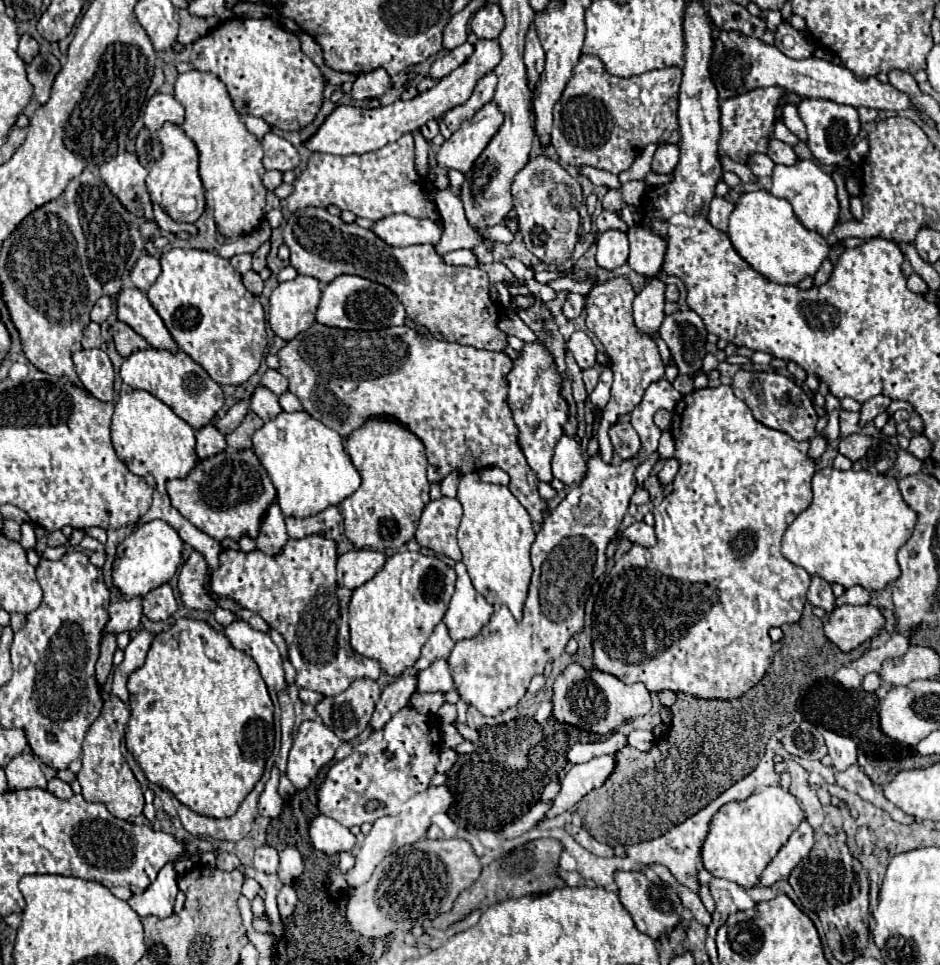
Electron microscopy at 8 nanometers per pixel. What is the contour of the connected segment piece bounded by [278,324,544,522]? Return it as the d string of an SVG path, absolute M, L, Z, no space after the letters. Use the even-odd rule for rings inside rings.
M312 324L300 332L284 348L278 350L278 372L288 378L288 390L302 402L302 408L328 428L348 438L372 414L388 414L406 424L424 444L428 458L428 478L440 482L448 472L474 472L488 466L498 466L510 474L512 494L528 510L534 522L544 518L544 500L538 494L538 478L526 464L518 446L518 430L506 406L506 372L512 360L502 352L476 350L446 340L436 340L432 334L420 334L412 326L384 328L380 332L354 332Z

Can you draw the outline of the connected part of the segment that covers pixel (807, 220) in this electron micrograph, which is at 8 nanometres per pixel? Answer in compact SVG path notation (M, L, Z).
M796 160L796 164L792 164L792 166L782 166L782 164L774 166L770 192L778 198L788 200L794 208L796 218L806 228L810 228L822 236L828 236L838 222L840 206L838 206L838 198L836 198L836 184L830 174L826 174L818 168L818 164L814 160Z

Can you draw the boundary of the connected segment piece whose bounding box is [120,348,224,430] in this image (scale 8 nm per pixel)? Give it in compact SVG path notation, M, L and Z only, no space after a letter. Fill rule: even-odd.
M144 348L130 354L122 368L120 376L124 384L130 388L140 388L162 400L166 406L170 406L182 420L186 420L194 430L200 430L212 422L216 412L224 406L224 394L222 388L208 376L208 372L196 364L186 352L168 352L168 350L156 350L156 348Z

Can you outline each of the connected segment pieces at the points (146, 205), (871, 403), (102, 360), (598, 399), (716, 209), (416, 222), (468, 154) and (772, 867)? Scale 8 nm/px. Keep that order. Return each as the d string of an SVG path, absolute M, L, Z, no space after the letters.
M120 152L118 156L114 156L112 160L108 160L106 164L100 166L100 176L102 180L106 182L106 186L112 190L114 196L118 196L118 200L136 216L146 216L146 218L152 218L152 206L150 206L150 196L148 196L148 190L146 190L146 176L148 176L148 170L144 166L140 166L136 154L132 152Z
M874 396L874 398L870 398L868 402L864 402L862 408L860 408L860 426L872 424L878 414L886 412L886 408L888 408L890 402L892 402L892 400L886 398L886 396Z
M80 350L72 354L78 378L88 394L102 402L114 400L114 368L104 350Z
M610 366L600 374L600 380L598 380L598 386L594 388L594 392L590 394L590 400L596 408L604 408L608 398L610 398L610 386L612 386L612 370Z
M714 198L710 202L710 210L708 210L708 222L716 228L716 230L722 230L726 232L728 228L728 216L730 212L734 210L734 204L724 200L724 198Z
M390 214L372 226L372 232L388 242L388 246L412 246L412 244L436 244L442 236L442 228L432 220L412 218L408 214Z
M494 102L484 104L470 120L462 122L450 140L442 144L438 152L438 164L468 172L502 124L504 114L500 114L498 106Z
M806 820L798 826L798 830L792 832L788 842L780 848L780 852L772 858L772 862L762 872L758 886L772 886L778 880L784 880L790 876L792 868L812 850L814 846L814 830Z

